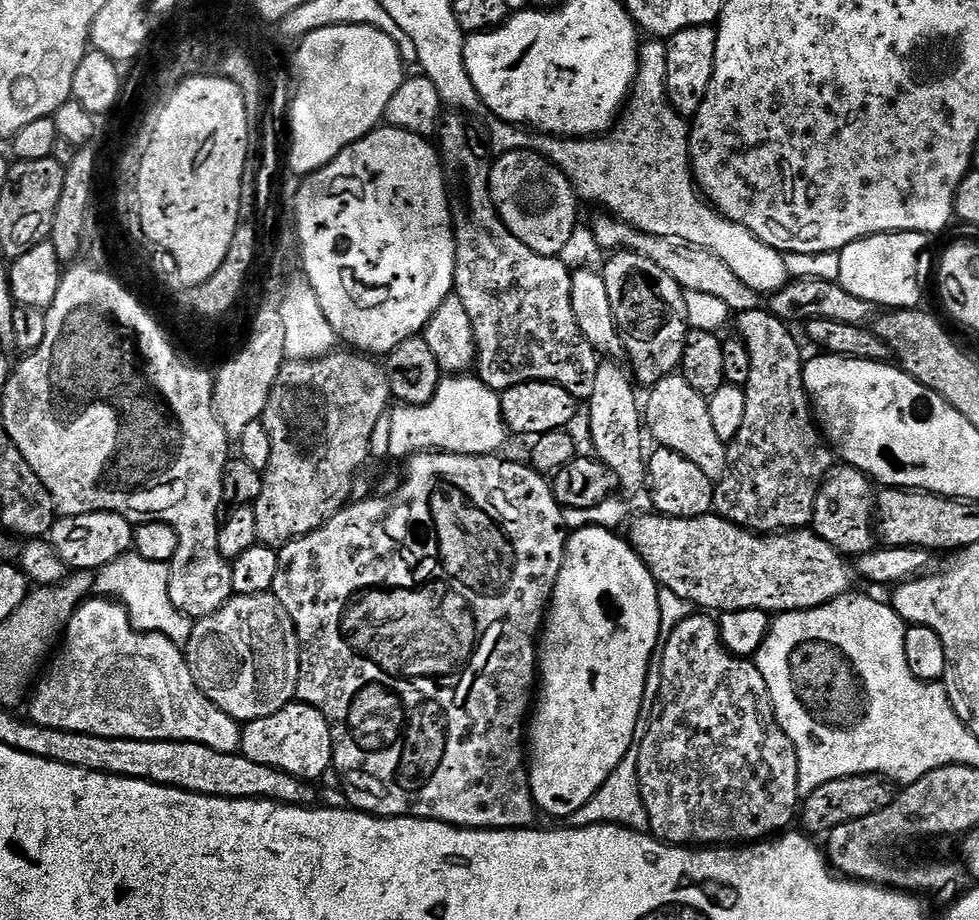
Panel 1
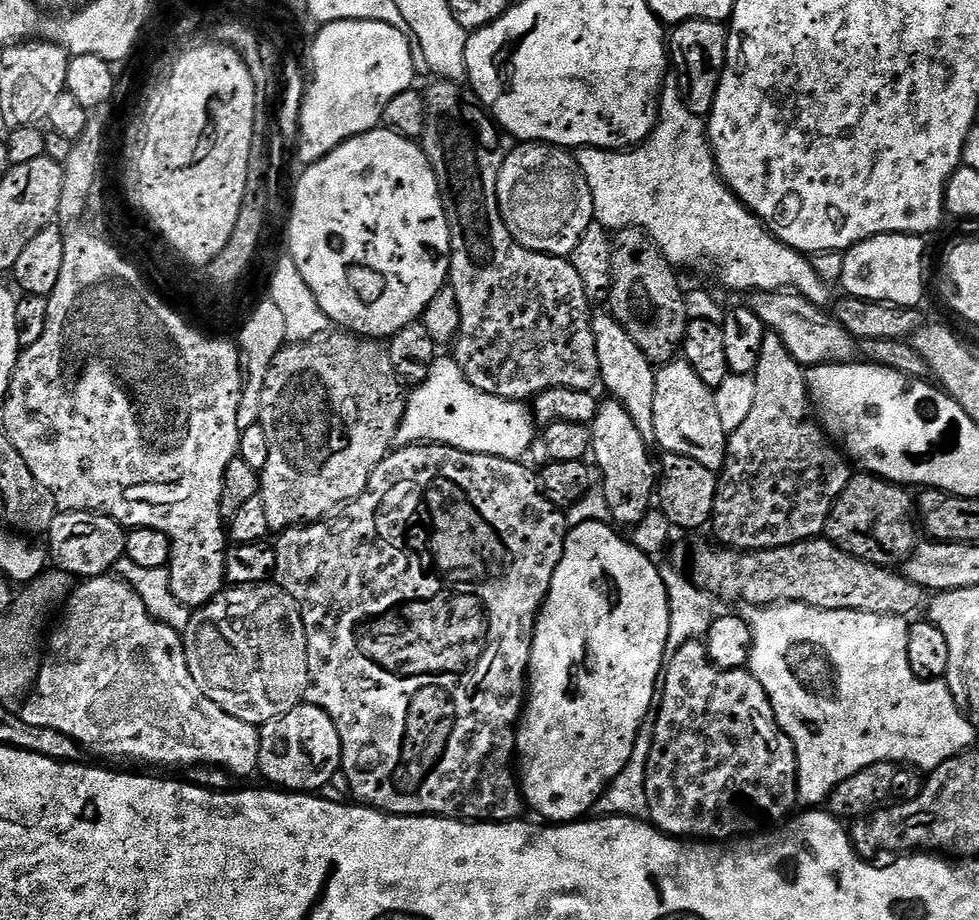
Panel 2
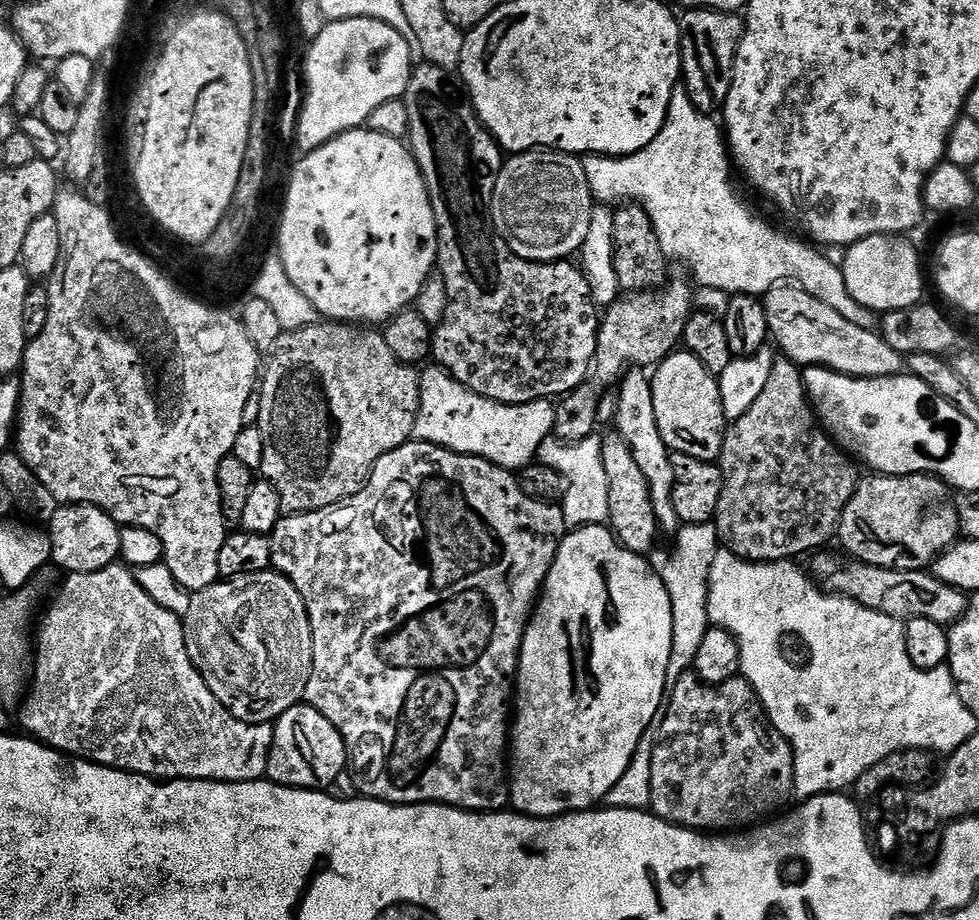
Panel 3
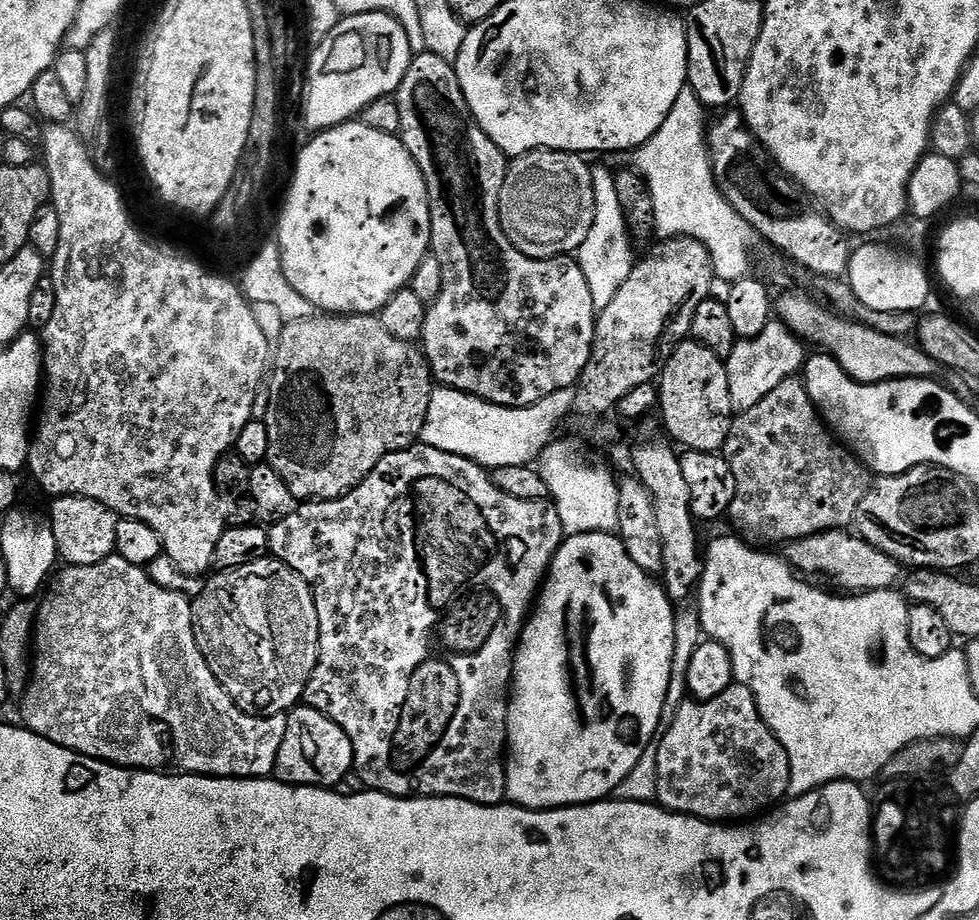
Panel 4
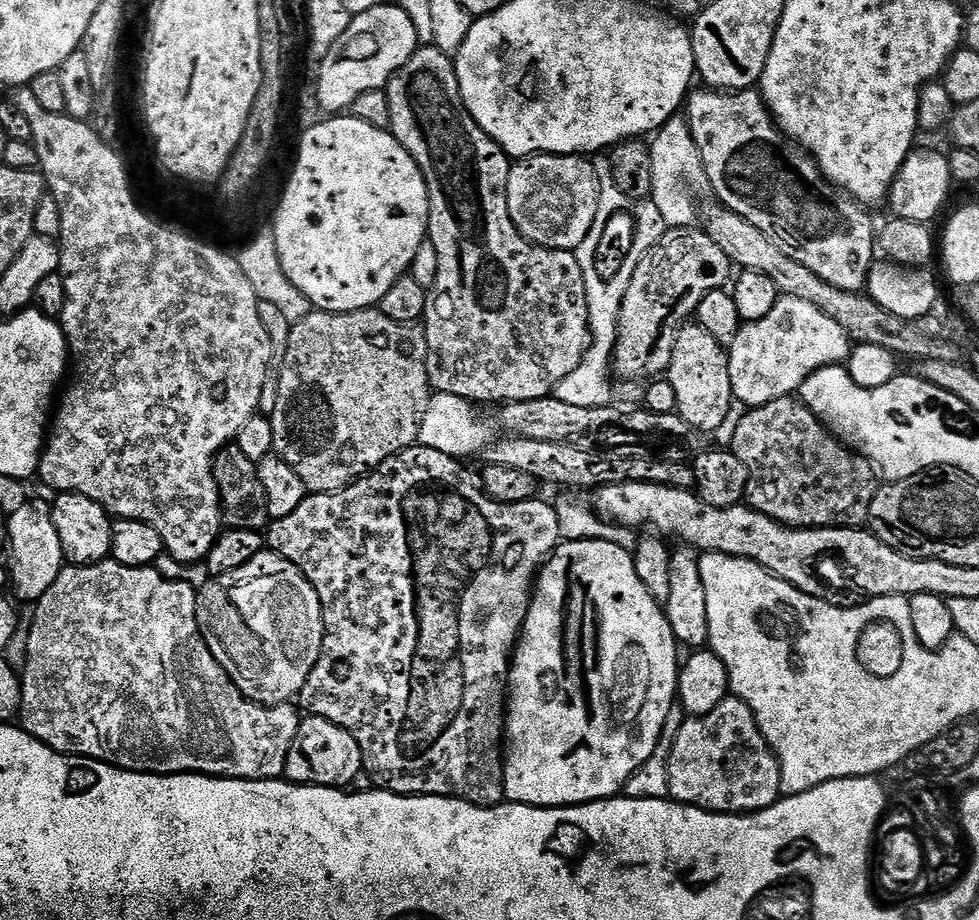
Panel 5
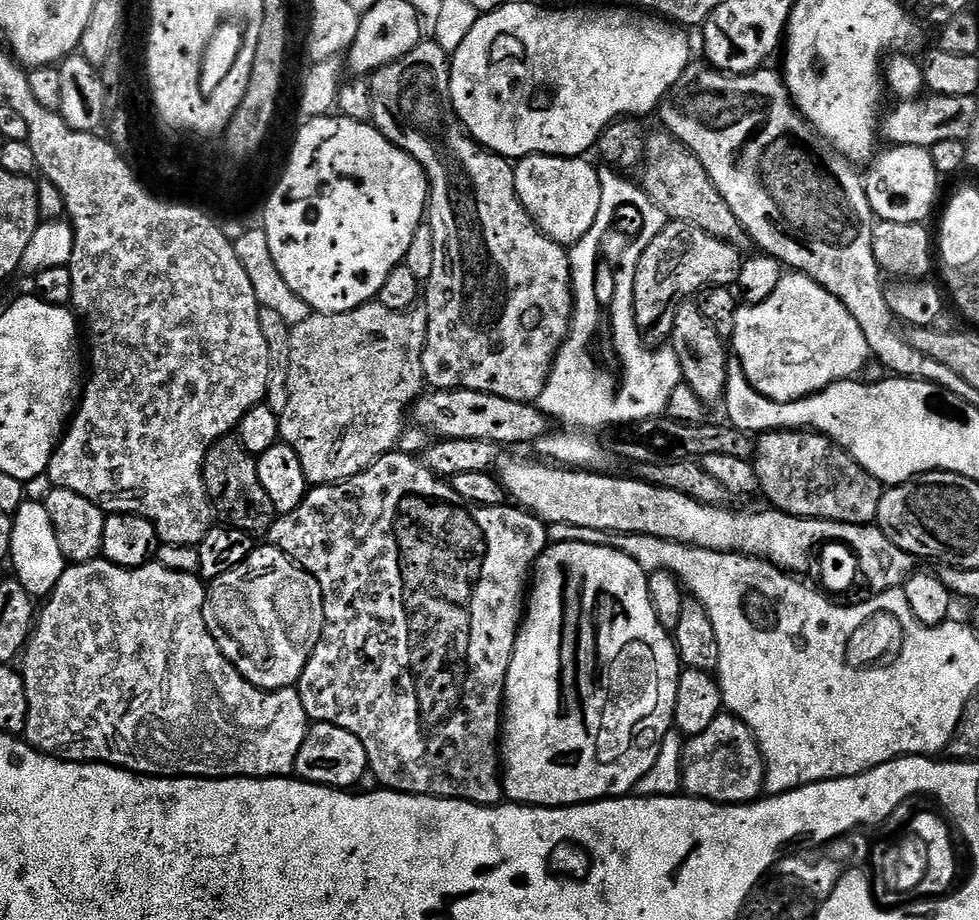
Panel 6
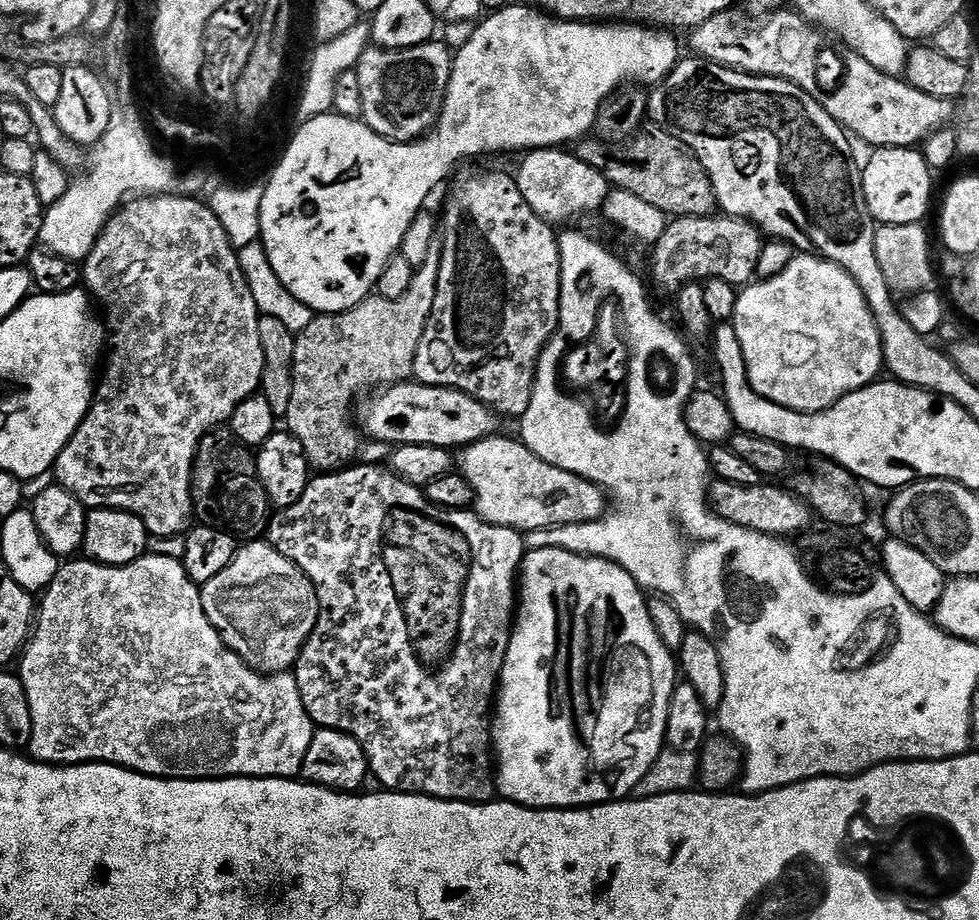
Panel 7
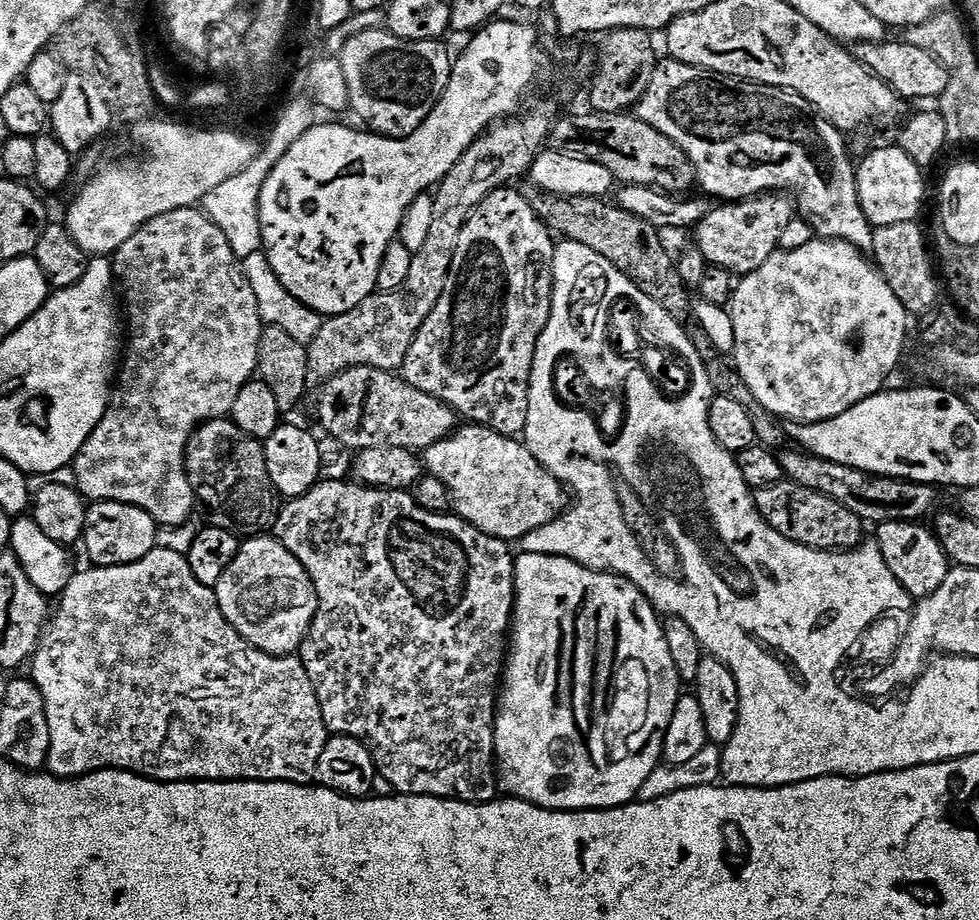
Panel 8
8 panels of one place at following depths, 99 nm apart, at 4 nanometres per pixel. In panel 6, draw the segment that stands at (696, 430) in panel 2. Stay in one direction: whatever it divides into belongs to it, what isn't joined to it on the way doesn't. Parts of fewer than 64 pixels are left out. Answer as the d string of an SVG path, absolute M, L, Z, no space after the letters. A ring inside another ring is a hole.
M685 302L678 306L674 314L674 326L670 333L670 347L678 354L680 369L684 375L683 383L688 384L694 394L705 406L719 405L724 398L726 378L728 377L729 349L725 337L706 318L702 318L702 310L695 302Z

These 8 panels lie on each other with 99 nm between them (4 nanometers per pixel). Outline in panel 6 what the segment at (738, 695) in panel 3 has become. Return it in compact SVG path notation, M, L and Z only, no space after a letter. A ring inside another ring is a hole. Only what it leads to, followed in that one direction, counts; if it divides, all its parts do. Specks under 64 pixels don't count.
M722 714L702 730L702 734L687 737L682 758L682 788L689 796L702 800L712 800L715 804L751 804L753 800L761 799L765 791L764 773L766 765L760 746L756 743L754 734L737 716Z

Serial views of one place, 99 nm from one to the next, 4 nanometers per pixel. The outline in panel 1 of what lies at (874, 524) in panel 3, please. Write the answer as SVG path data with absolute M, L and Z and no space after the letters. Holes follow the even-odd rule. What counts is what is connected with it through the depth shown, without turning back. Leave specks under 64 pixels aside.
M836 466L818 490L810 528L845 557L859 558L873 551L877 543L878 536L874 531L875 514L876 492L873 481L857 468Z

